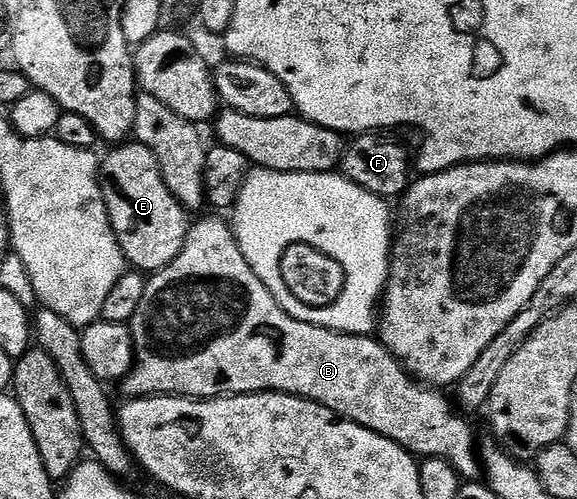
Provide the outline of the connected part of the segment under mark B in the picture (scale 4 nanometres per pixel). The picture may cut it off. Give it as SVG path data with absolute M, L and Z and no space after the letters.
M210 213L210 216L207 219L198 219L189 224L187 233L186 233L186 240L184 241L184 249L180 249L180 253L176 257L176 261L172 261L167 267L164 269L160 269L159 271L153 272L146 280L146 288L144 289L144 297L140 301L140 309L136 309L136 313L130 319L128 324L130 329L130 336L132 337L132 341L134 342L134 368L131 369L130 372L127 373L126 378L121 380L120 388L122 387L122 391L126 394L126 397L130 399L144 399L151 395L180 395L183 399L223 399L225 395L254 395L257 391L278 391L282 395L295 395L296 397L300 397L301 399L307 399L308 401L312 401L313 403L319 403L320 405L324 405L329 411L334 411L337 415L342 416L343 419L350 419L356 425L360 425L364 429L372 429L372 433L380 433L380 437L388 437L393 443L399 443L404 450L410 452L411 455L415 457L421 457L422 459L447 459L449 463L454 466L454 472L457 475L461 475L463 480L466 481L474 481L479 478L483 474L482 465L480 462L480 455L479 452L476 450L476 443L474 447L474 431L470 428L470 423L465 414L460 413L459 408L457 406L452 405L450 407L450 403L448 400L445 399L443 392L441 390L435 389L417 379L414 378L413 375L410 374L409 371L406 370L403 362L401 359L397 359L397 357L388 350L385 345L382 344L377 338L371 337L369 335L342 335L339 331L329 331L328 329L324 329L323 327L317 327L316 325L312 325L311 323L302 323L296 317L292 317L287 311L282 308L279 303L276 301L276 297L272 297L272 293L268 289L268 285L264 285L264 281L260 281L260 277L256 277L256 273L252 273L252 265L248 265L248 261L244 257L244 253L240 249L240 245L238 244L238 238L234 236L234 229L233 226L229 222L226 223L224 220L225 218L219 217L217 214Z

